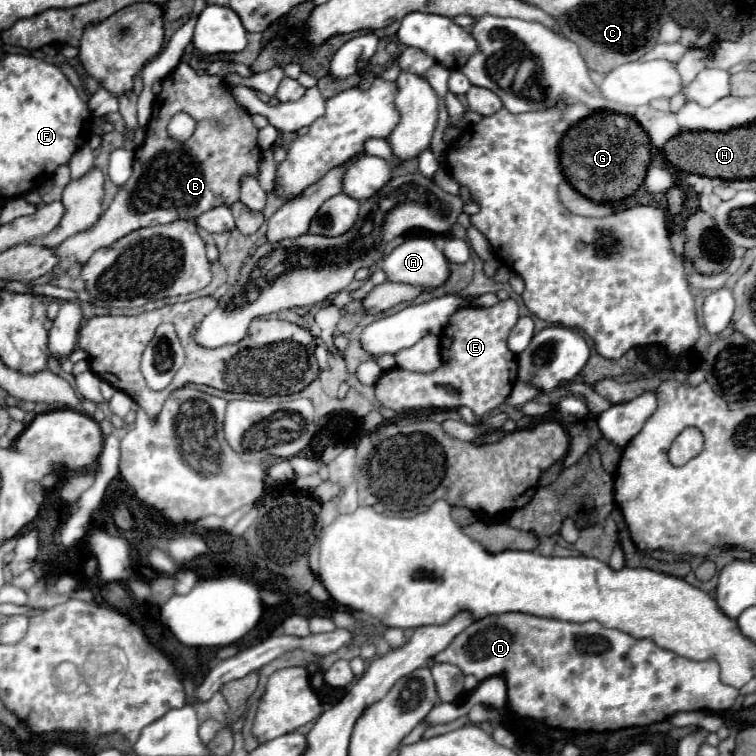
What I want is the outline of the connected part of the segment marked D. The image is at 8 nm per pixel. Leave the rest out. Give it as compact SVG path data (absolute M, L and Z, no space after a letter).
M503 613L473 621L445 651L437 653L433 661L457 665L465 675L473 675L477 681L503 675L509 689L507 705L513 713L571 731L617 731L623 727L643 727L679 711L727 711L739 695L739 689L721 681L715 659L685 659L655 645L651 639L635 639L619 629L603 629L595 625L595 621L567 623L525 613Z

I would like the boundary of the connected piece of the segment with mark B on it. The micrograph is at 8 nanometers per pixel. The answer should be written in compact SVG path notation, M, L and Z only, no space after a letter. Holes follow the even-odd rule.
M181 61L163 79L163 89L155 97L153 117L145 129L145 141L135 149L133 175L119 187L115 199L93 227L63 243L67 257L63 257L61 265L73 259L85 263L97 249L111 247L117 239L135 229L177 219L197 219L213 207L233 205L239 199L241 177L245 173L259 175L257 165L261 151L257 147L257 131L251 115L233 99L223 77L199 75L191 65ZM179 111L191 115L197 123L195 133L183 143L171 139L167 133L171 117Z

